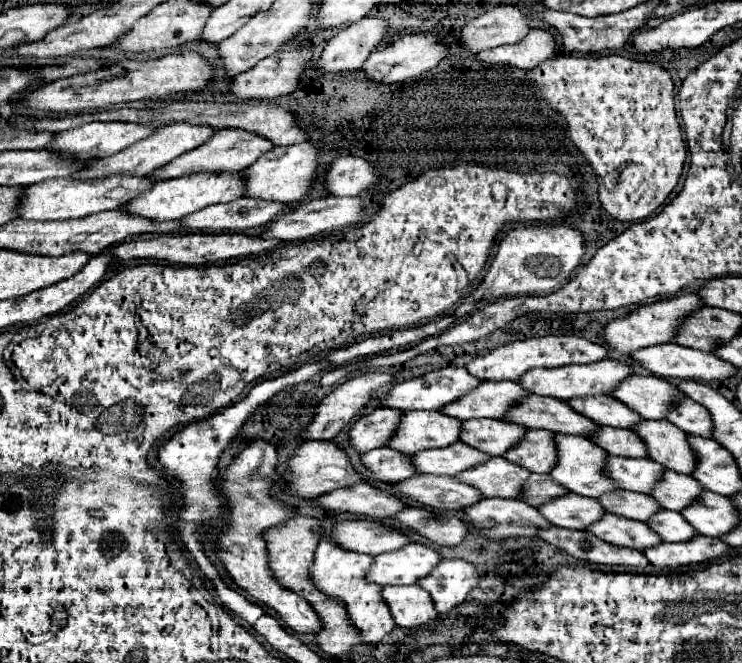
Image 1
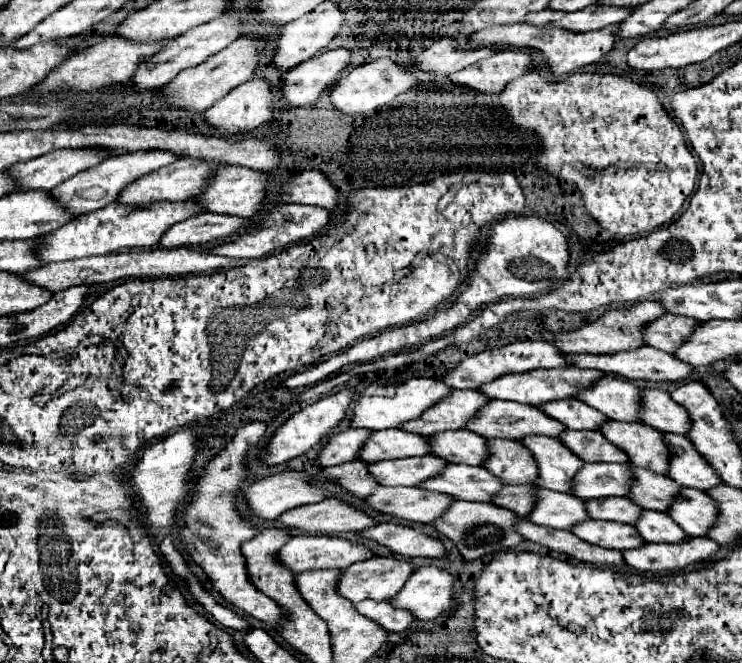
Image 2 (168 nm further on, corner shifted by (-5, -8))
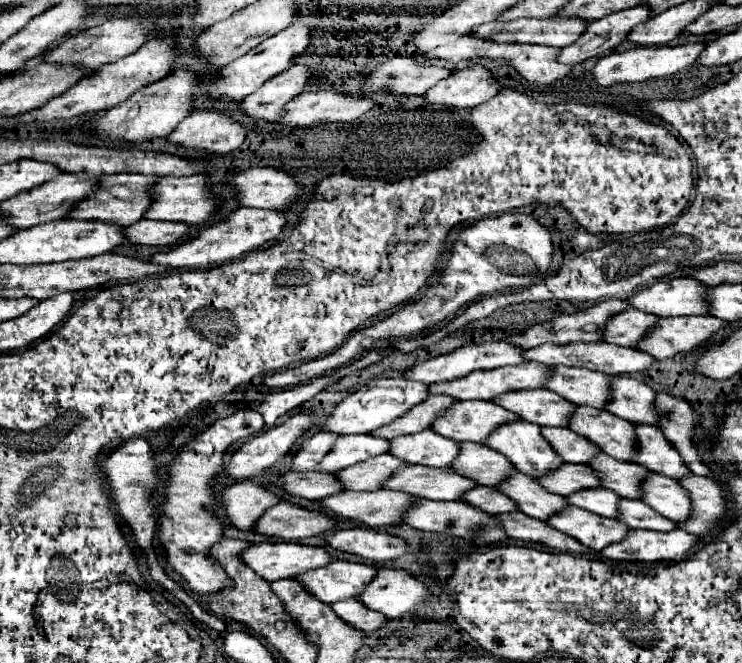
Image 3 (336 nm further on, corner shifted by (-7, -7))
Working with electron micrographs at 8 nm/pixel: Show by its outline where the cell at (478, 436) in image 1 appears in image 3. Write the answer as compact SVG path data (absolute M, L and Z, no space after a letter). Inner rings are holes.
M422 430L418 434L408 434L390 440L388 454L408 462L424 464L432 468L446 468L458 454L458 444L450 438L440 438L432 430Z

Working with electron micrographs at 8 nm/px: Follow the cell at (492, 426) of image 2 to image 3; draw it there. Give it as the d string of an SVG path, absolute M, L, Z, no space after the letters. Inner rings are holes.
M456 400L446 412L434 418L430 430L454 442L482 442L482 438L486 438L496 426L500 426L500 422L508 422L512 418L514 414L508 414L508 410L488 400Z

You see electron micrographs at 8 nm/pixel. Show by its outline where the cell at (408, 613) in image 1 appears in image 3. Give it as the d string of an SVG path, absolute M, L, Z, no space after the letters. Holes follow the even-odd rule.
M354 598L340 600L330 606L340 620L344 620L346 624L350 624L352 628L362 630L362 632L374 632L380 626L384 626L384 622L386 622L386 618L382 614L376 614L374 610L360 606L360 602L356 602Z

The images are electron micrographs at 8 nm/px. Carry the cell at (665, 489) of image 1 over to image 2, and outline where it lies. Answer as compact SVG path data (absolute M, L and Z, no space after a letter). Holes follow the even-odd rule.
M636 467L638 471L638 483L634 483L634 495L630 497L634 503L638 503L642 509L654 509L654 511L664 511L668 513L672 503L680 497L682 485L678 485L674 479L666 477L666 475L658 475L658 473L650 473L650 471L642 471L640 467Z

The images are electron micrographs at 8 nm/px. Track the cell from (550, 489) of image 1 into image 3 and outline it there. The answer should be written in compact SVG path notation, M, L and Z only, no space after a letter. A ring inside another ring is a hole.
M474 486L474 490L468 490L462 494L464 502L472 504L474 508L480 508L488 514L502 514L502 512L514 512L516 504L500 494L498 488L490 488L490 486Z

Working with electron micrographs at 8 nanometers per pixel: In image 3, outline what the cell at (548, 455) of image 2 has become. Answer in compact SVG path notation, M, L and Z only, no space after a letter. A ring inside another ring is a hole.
M518 418L500 424L488 438L482 440L482 444L500 452L500 454L504 454L518 472L524 472L532 478L544 474L546 470L554 470L556 466L562 464L562 458L558 458L558 454L548 446L548 442L544 442L542 434L540 434L540 426L536 426L532 422L518 420Z

